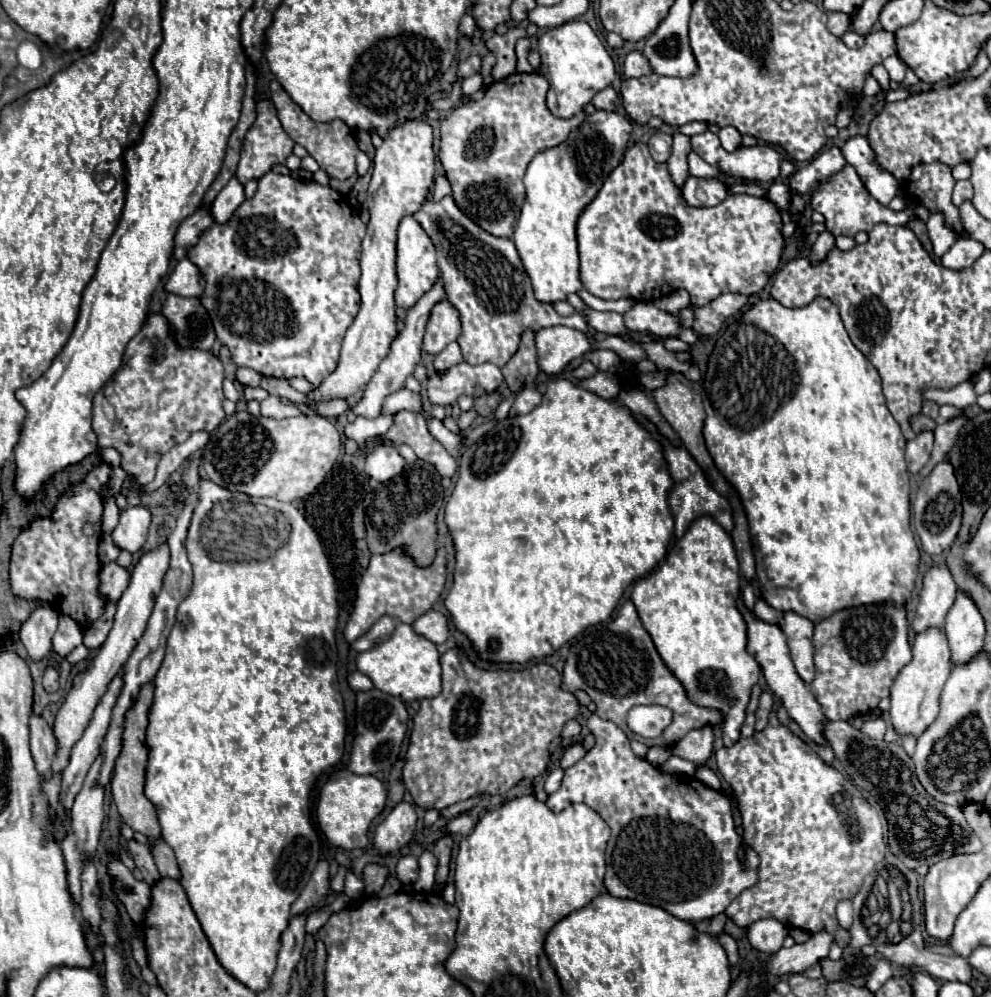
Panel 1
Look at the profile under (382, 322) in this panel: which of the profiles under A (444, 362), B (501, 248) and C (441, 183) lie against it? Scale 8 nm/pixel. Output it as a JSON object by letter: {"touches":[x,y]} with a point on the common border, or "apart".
{"A":"apart","B":{"touches":[420,205]},"C":{"touches":[432,185]}}

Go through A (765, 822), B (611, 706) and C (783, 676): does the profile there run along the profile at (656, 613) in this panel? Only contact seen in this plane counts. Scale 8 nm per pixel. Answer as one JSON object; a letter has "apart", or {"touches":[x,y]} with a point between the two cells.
{"A":{"touches":[733,744]},"B":{"touches":[673,673]},"C":{"touches":[747,638]}}

